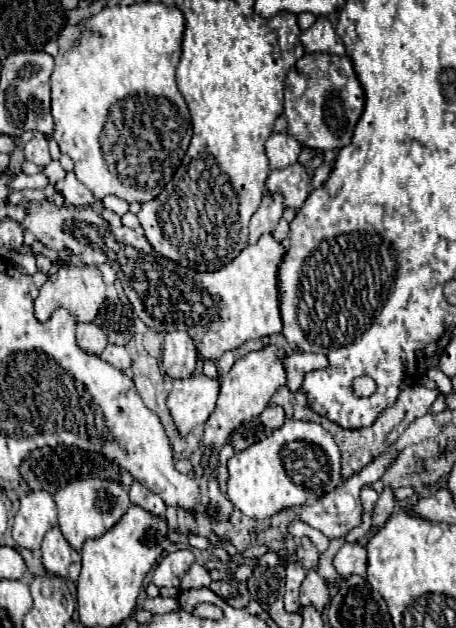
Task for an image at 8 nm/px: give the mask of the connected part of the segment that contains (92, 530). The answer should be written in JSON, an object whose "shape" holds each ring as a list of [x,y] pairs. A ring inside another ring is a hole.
{"shape":[[[85,478],[85,480],[75,480],[75,482],[67,484],[65,488],[61,488],[55,494],[55,504],[59,508],[59,528],[65,536],[65,540],[75,550],[81,550],[85,540],[99,538],[131,506],[129,496],[123,490],[123,486],[119,482],[103,480],[103,478]]]}

